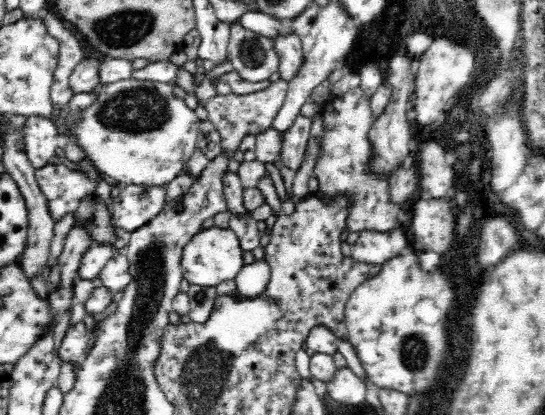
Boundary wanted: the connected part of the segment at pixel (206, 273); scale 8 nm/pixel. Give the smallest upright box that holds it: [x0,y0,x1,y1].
[181,226,244,287]

